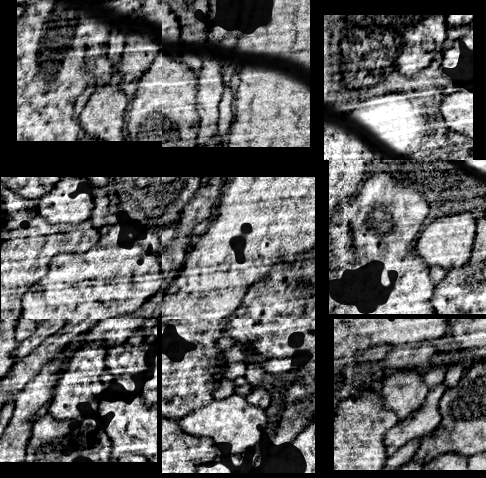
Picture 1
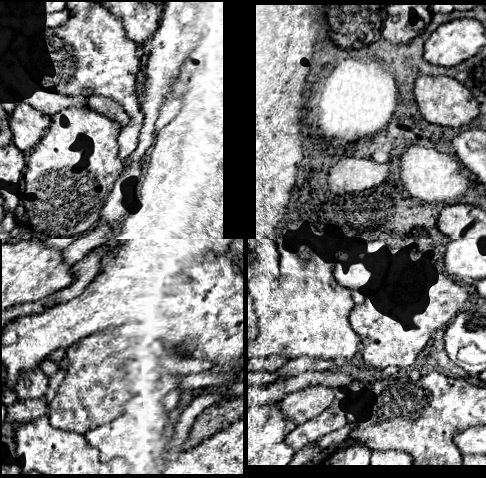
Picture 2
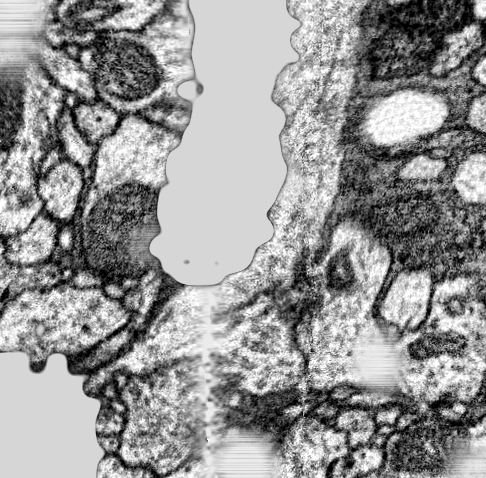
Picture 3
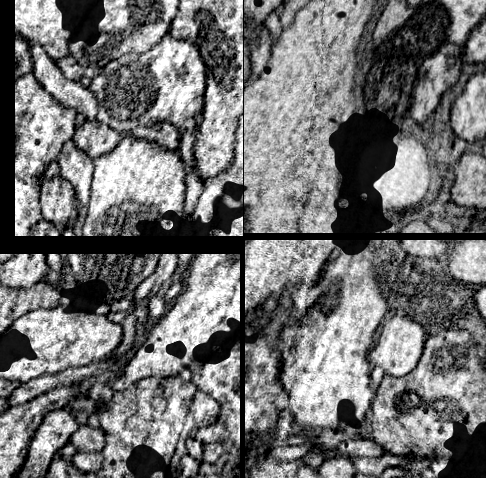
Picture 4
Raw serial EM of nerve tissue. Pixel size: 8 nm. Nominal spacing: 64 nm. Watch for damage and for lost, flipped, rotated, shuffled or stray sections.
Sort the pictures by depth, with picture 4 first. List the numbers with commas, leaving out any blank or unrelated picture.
4, 3, 1, 2

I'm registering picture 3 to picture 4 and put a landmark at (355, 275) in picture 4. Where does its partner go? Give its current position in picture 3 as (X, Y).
(356, 225)

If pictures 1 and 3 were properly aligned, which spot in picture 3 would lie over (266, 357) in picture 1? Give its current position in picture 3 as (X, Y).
(239, 396)

